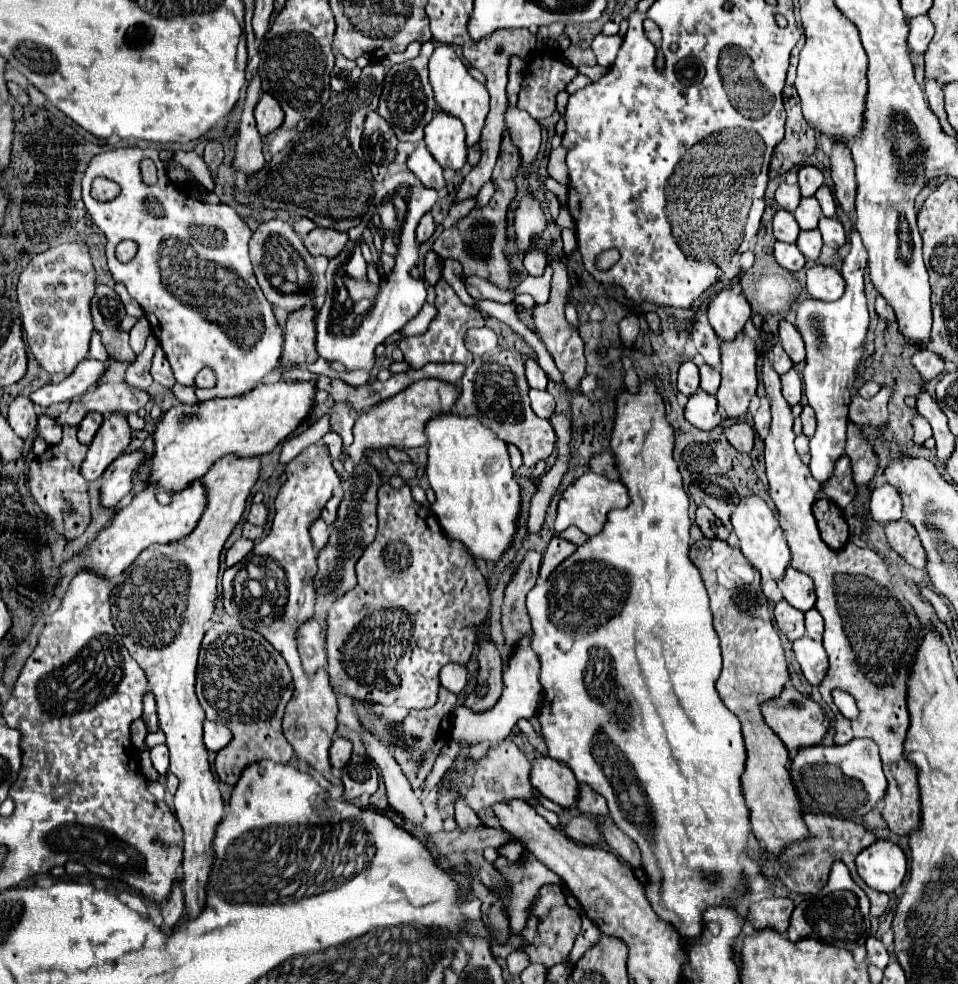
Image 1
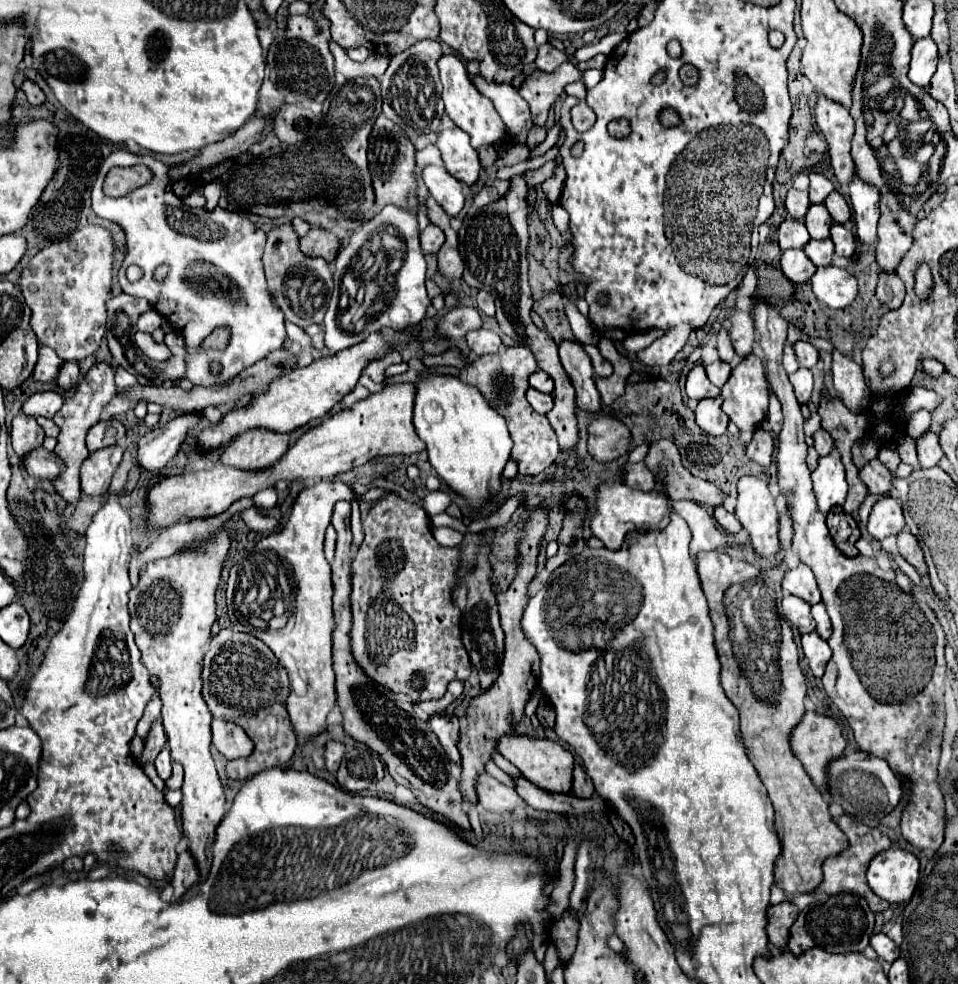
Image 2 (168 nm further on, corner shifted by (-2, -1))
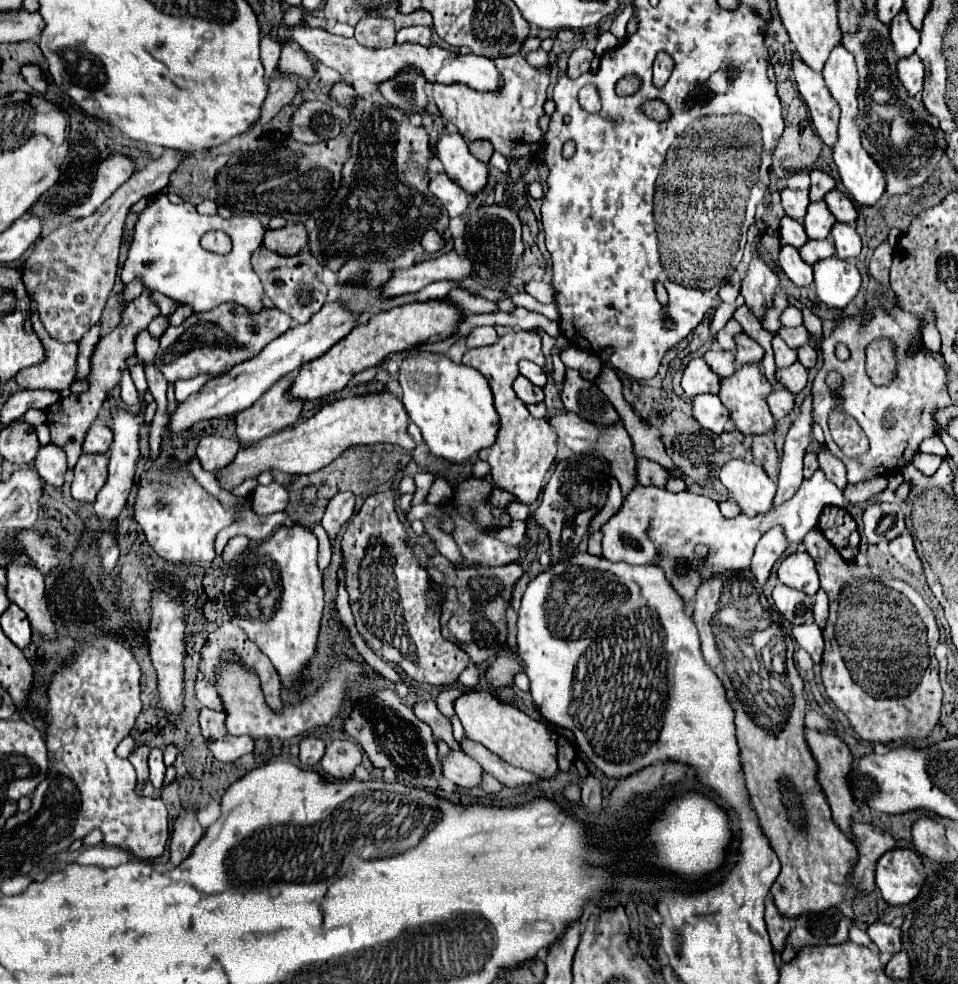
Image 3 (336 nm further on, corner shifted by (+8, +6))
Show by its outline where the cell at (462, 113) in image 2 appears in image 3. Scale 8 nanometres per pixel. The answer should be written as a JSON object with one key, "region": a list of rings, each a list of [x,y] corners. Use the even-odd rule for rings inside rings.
{"region":[[[528,37],[520,54],[495,59],[495,65],[504,79],[503,88],[495,92],[469,90],[465,84],[433,84],[433,98],[443,118],[453,122],[467,142],[489,140],[497,152],[501,152],[509,164],[527,168],[543,150],[543,130],[539,128],[539,118],[543,112],[543,102],[547,98],[549,86],[549,66],[533,68],[525,62],[526,54],[540,47],[541,40]]]}

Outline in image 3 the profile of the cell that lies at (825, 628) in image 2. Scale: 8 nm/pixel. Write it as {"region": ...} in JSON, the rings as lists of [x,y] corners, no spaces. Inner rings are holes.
{"region":[[[819,590],[815,594],[815,610],[813,610],[813,614],[815,614],[815,624],[819,628],[825,628],[825,622],[827,622],[827,616],[829,616],[829,600],[827,600],[825,590]]]}

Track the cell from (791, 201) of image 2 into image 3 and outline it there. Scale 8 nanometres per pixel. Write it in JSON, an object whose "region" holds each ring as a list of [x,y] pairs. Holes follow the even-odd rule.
{"region":[[[785,188],[781,192],[781,200],[783,200],[783,208],[785,208],[787,216],[791,216],[799,222],[805,218],[807,206],[811,204],[807,190],[789,190],[789,188]]]}

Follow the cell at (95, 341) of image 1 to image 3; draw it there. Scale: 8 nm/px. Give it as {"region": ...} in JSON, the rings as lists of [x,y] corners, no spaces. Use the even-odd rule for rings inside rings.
{"region":[[[125,370],[123,372],[123,378],[121,378],[121,400],[127,404],[127,406],[137,406],[141,412],[145,412],[145,402],[141,400],[129,372]]]}

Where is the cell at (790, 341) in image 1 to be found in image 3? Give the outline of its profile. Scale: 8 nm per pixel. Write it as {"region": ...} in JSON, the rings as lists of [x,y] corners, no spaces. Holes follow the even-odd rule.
{"region":[[[811,344],[801,346],[801,348],[797,350],[797,354],[799,354],[799,362],[801,362],[807,370],[815,366],[815,362],[817,362],[817,350],[815,350]]]}

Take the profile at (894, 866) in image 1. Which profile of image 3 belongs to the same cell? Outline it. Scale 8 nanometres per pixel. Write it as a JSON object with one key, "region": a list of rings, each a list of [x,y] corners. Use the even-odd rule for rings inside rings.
{"region":[[[895,848],[885,852],[877,862],[877,888],[891,906],[913,902],[927,880],[921,856],[911,848]]]}

